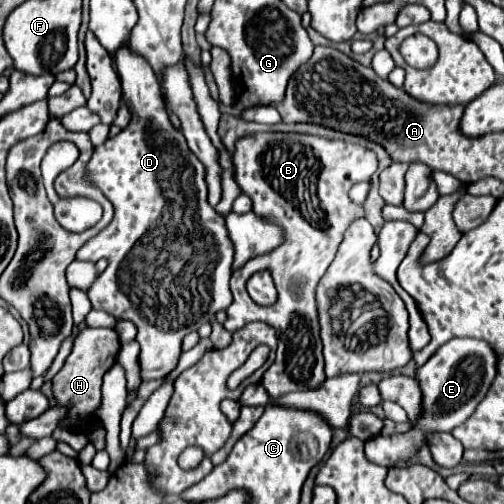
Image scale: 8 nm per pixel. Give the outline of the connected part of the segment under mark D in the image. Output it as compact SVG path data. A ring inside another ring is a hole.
M121 45L113 61L123 85L123 103L129 107L131 121L119 135L109 137L103 145L95 147L85 179L113 203L115 215L99 235L79 249L77 259L93 263L99 259L109 261L109 267L95 279L87 295L95 309L105 309L115 319L135 323L135 339L141 347L139 373L141 381L149 381L161 379L173 371L181 355L183 337L209 323L217 311L227 309L231 303L229 279L233 273L233 243L225 233L225 219L207 203L205 165L189 151L183 133L169 121L155 71L149 67L145 57L133 53L129 45Z

